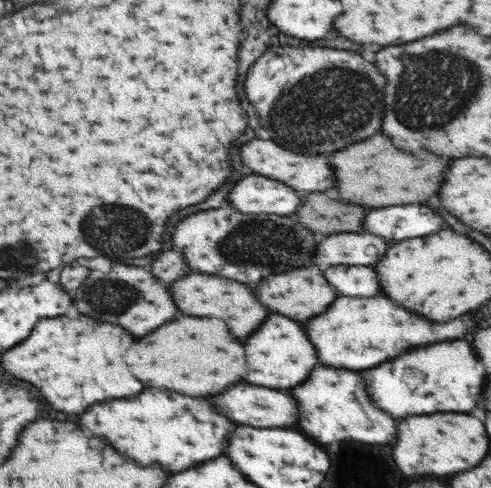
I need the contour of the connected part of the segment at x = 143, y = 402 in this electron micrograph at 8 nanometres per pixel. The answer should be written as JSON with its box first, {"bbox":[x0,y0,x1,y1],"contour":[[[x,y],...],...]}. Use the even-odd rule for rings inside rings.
{"bbox":[80,388,238,472],"contour":[[[146,388],[130,400],[112,400],[90,406],[80,416],[80,426],[90,430],[94,436],[106,438],[120,454],[130,456],[142,466],[160,462],[166,471],[182,472],[224,456],[230,432],[234,432],[238,424],[222,416],[208,398],[192,398],[178,392]]]}

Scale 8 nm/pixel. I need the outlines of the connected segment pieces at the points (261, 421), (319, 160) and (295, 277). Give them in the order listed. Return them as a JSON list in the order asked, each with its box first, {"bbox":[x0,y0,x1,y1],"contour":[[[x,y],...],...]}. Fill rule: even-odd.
[{"bbox":[212,384,300,428],"contour":[[[236,384],[228,388],[226,392],[212,396],[212,400],[218,404],[218,408],[232,420],[240,424],[250,424],[256,428],[282,428],[282,426],[292,426],[299,420],[300,408],[296,400],[290,394],[284,394],[274,388],[264,388],[264,386],[248,386],[248,384]]]},{"bbox":[240,140,334,194],"contour":[[[250,140],[240,148],[240,156],[244,166],[250,168],[252,172],[282,181],[303,194],[332,191],[334,186],[334,167],[328,161],[328,154],[304,156],[292,150],[286,150],[270,140]]]},{"bbox":[253,264,338,320],"contour":[[[312,264],[308,267],[292,268],[286,272],[266,276],[257,284],[253,284],[253,288],[256,286],[258,286],[260,302],[264,302],[274,312],[292,316],[294,320],[306,320],[326,312],[326,308],[338,297],[334,287],[326,281],[324,273],[318,269],[318,266]]]}]

